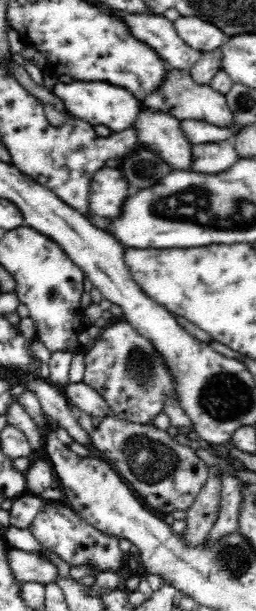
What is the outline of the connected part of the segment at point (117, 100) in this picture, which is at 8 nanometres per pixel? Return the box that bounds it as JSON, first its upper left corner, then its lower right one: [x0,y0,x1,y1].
[51,81,142,133]

